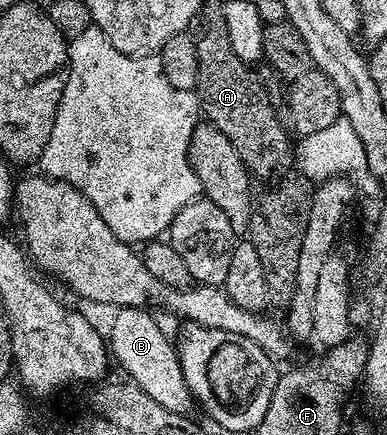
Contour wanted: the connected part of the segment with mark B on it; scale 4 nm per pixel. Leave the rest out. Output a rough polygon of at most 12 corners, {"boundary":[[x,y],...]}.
{"boundary":[[141,306],[112,313],[110,353],[157,404],[193,399],[172,339]]}

